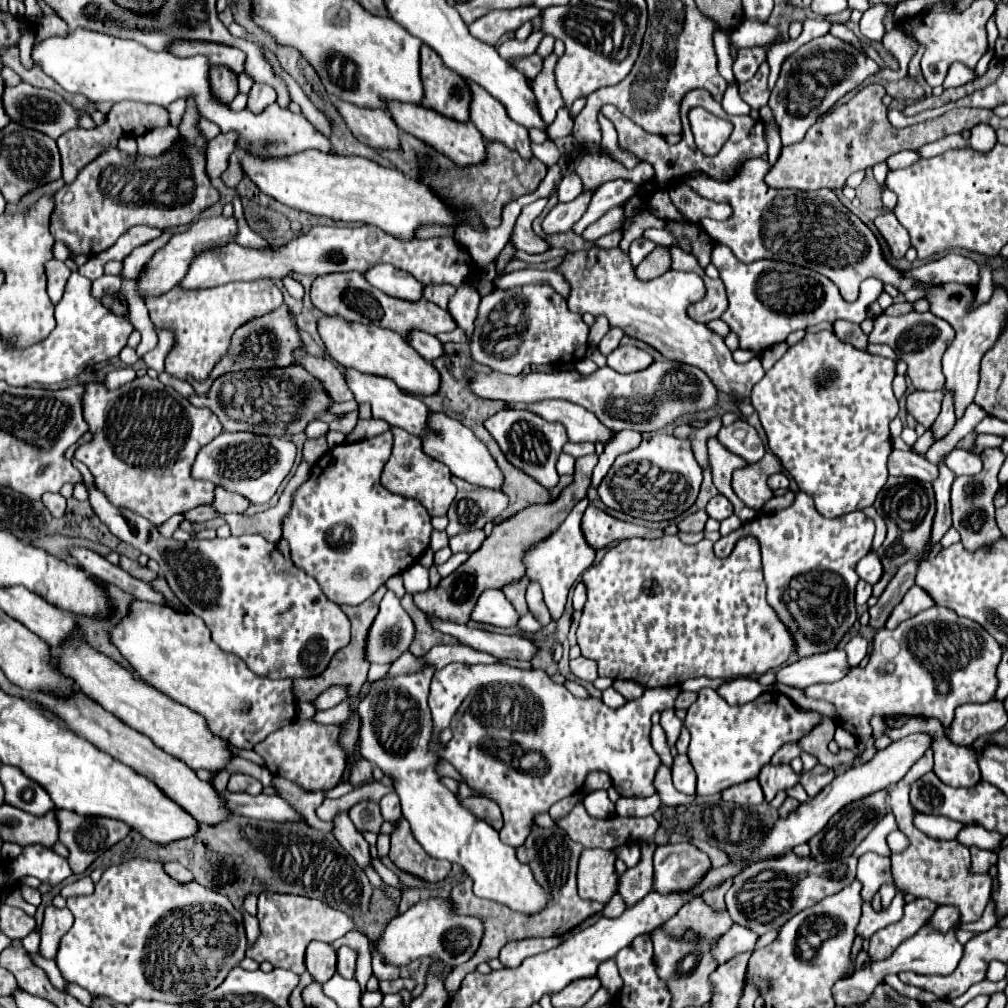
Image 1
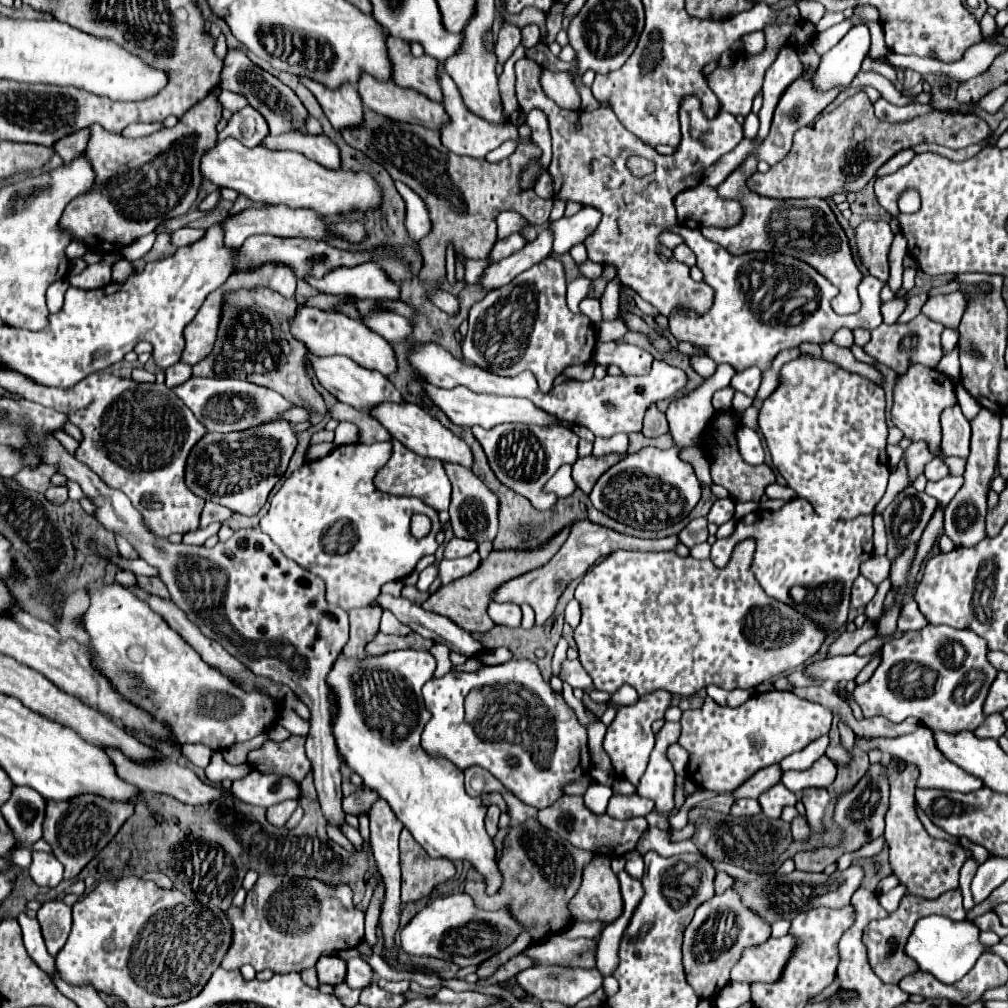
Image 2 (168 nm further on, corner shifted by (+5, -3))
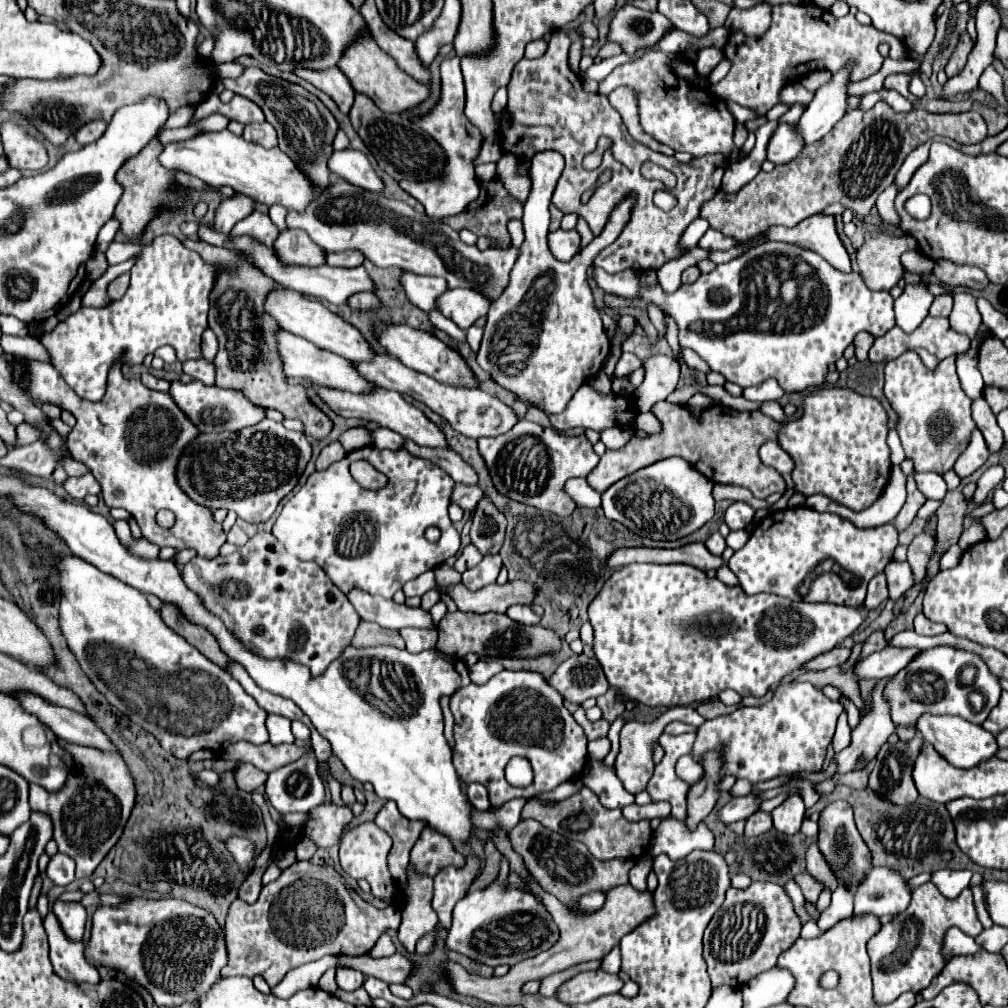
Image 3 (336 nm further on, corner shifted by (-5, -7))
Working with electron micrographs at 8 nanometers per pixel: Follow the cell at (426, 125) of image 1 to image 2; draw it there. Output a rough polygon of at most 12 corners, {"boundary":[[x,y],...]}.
{"boundary":[[358,79],[362,103],[390,119],[438,131],[444,107],[392,79]]}

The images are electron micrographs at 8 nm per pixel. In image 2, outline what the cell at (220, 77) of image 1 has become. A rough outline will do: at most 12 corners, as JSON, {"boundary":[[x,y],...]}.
{"boundary":[[208,95],[176,127],[92,125],[94,191],[60,227],[116,253],[186,215],[218,141]]}

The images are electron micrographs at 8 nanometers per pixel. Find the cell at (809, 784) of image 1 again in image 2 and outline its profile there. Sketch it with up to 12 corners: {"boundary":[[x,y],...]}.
{"boundary":[[806,789],[802,803],[806,821],[824,833],[822,819],[830,795],[826,789]]}

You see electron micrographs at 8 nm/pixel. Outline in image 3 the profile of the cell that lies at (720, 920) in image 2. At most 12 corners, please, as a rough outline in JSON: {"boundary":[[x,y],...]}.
{"boundary":[[776,883],[728,889],[704,933],[712,987],[772,969],[800,933]]}

